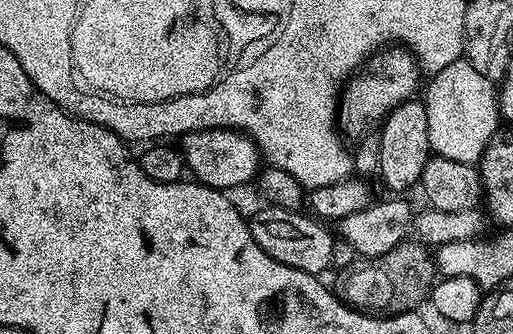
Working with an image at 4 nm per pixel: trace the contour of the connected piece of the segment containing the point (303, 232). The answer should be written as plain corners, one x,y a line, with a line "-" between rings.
267,205
264,211
257,212
253,217
250,216
249,222
257,245
261,245
261,249
265,249
265,253
269,253
273,261
281,261
281,265
301,269
310,275
322,276
323,270
335,259
336,236
332,232
331,236
326,231
328,228
310,214

